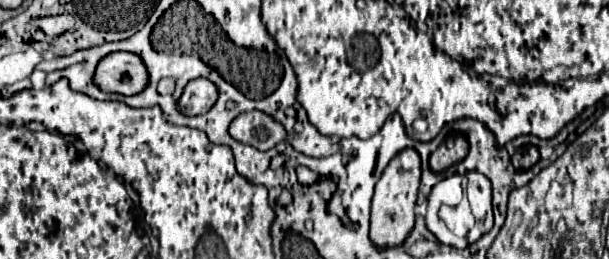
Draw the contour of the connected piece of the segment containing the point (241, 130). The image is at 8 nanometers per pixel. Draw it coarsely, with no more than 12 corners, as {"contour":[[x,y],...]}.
{"contour":[[260,111],[230,123],[232,139],[268,151],[286,137],[284,127]]}

